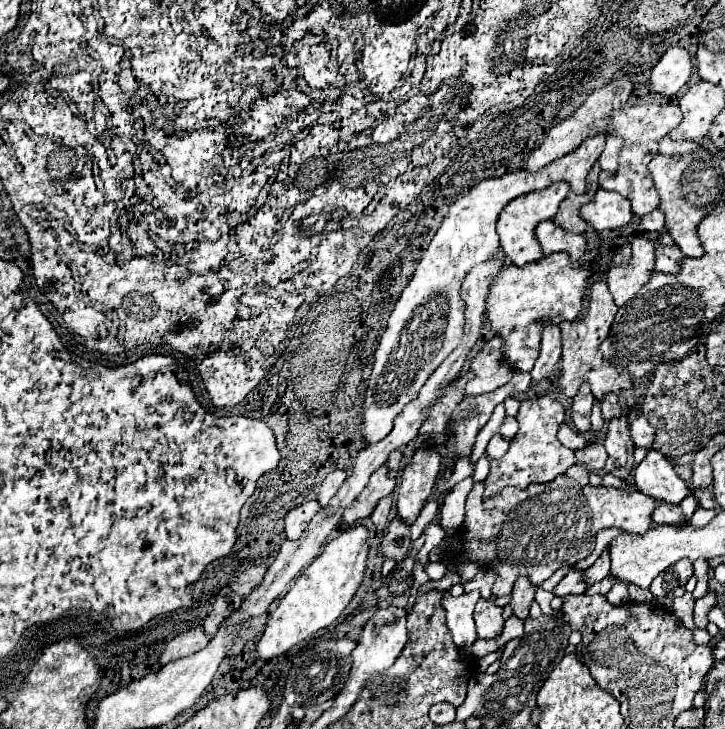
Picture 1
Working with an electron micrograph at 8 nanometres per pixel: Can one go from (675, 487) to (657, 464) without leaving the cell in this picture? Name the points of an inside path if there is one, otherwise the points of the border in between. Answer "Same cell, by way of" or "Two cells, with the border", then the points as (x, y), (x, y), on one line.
Same cell, by way of (669, 475)

